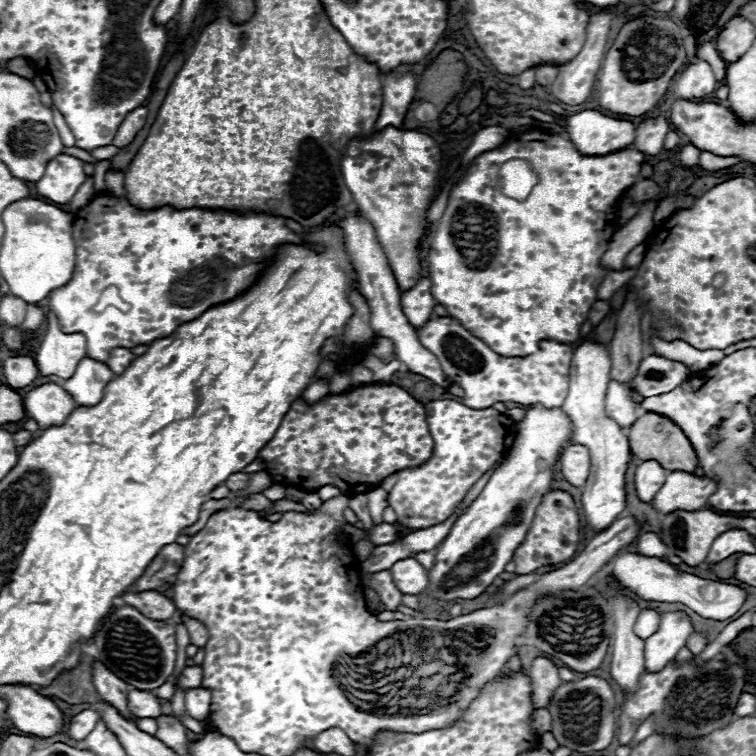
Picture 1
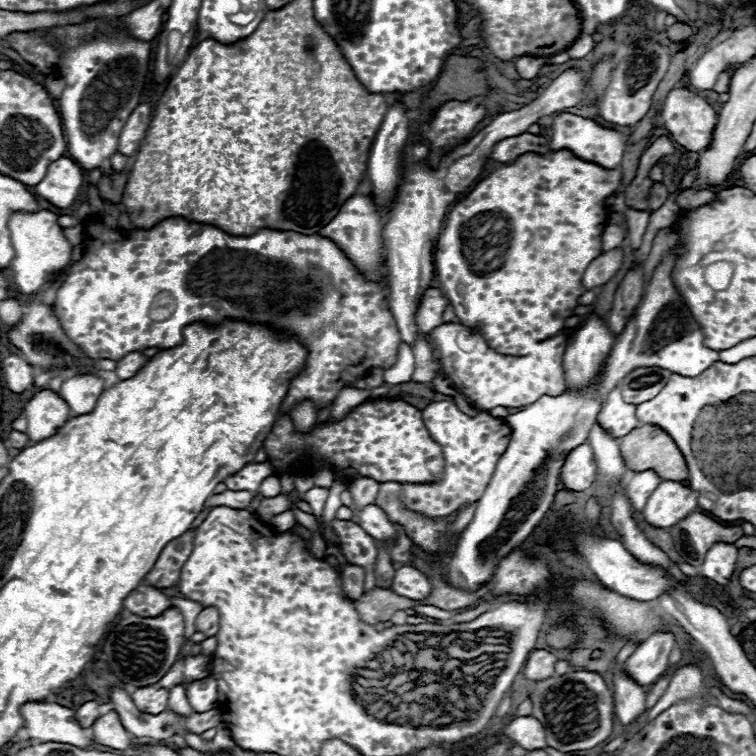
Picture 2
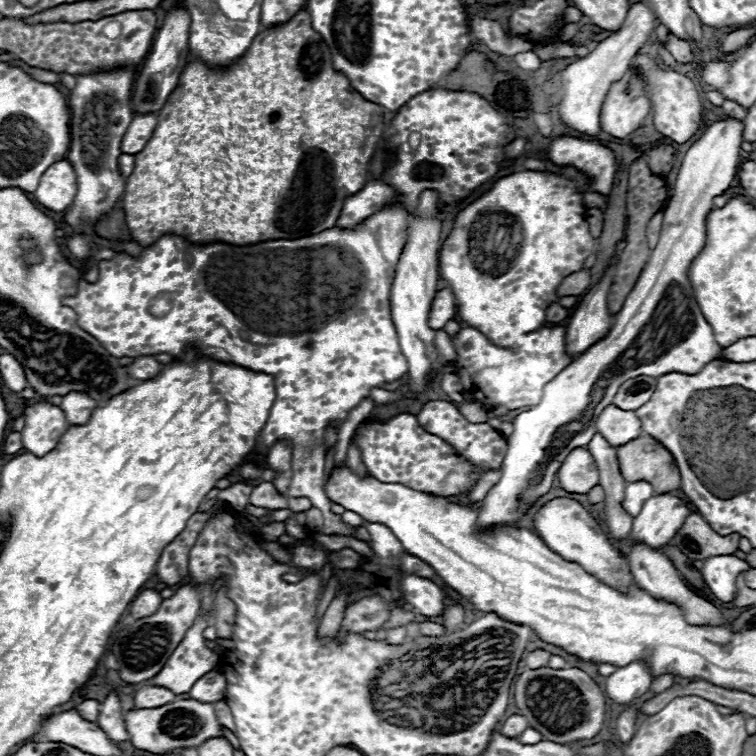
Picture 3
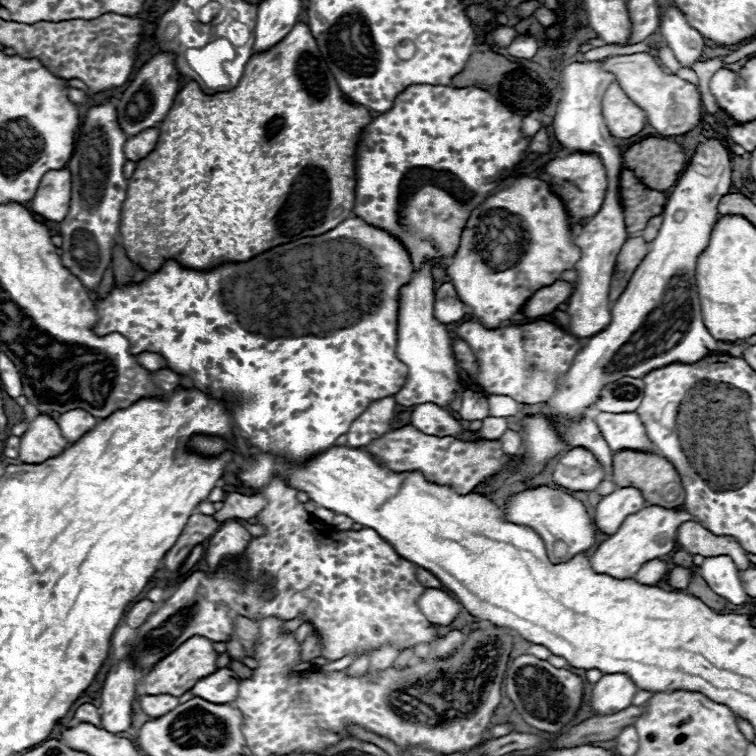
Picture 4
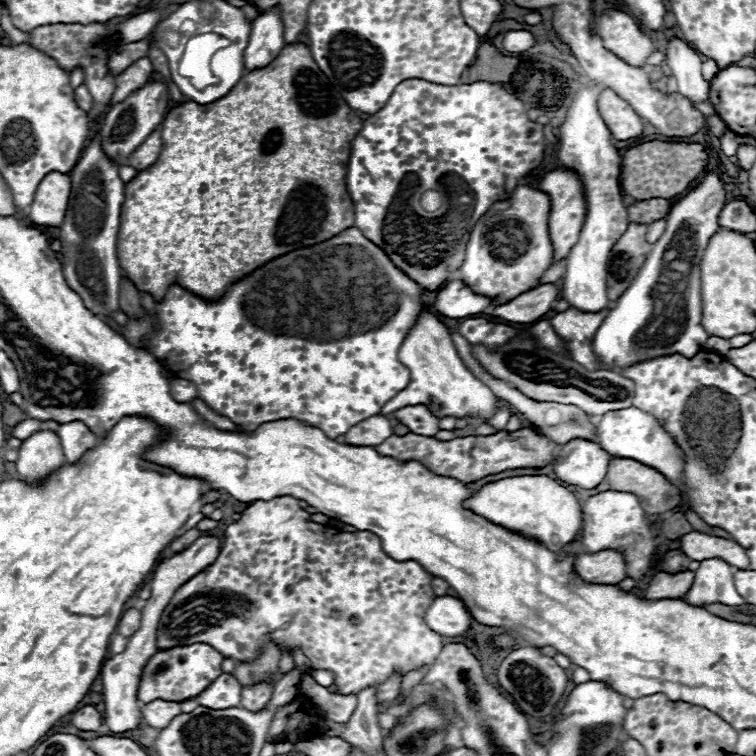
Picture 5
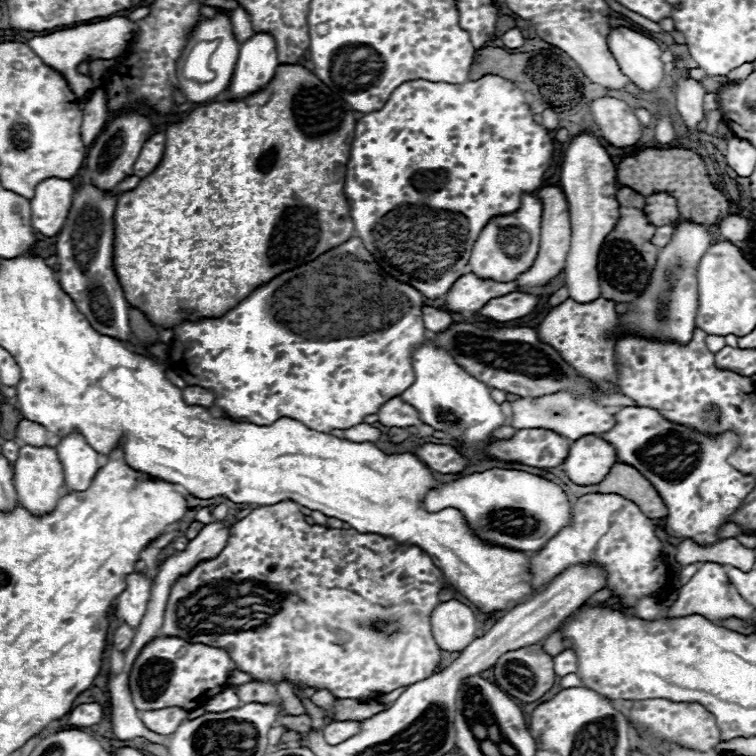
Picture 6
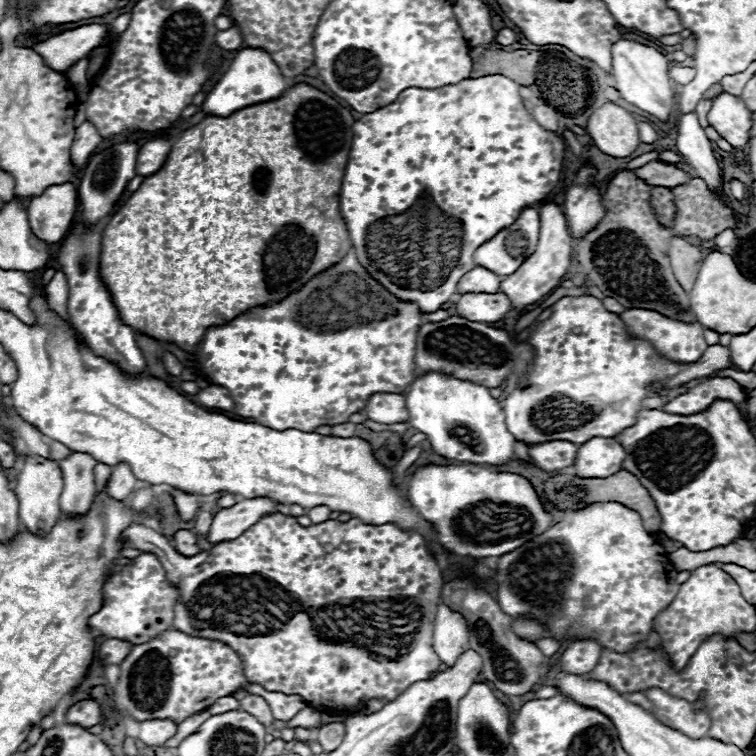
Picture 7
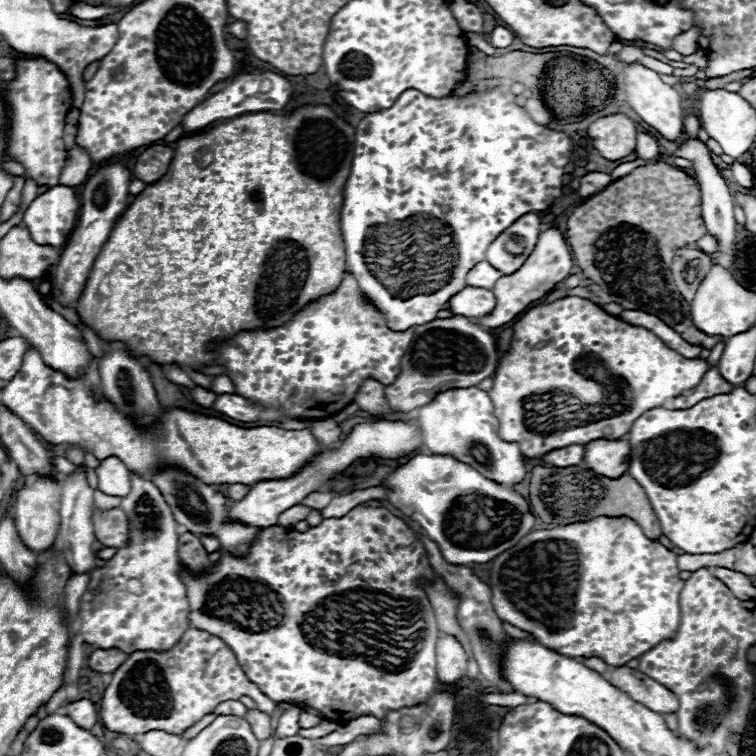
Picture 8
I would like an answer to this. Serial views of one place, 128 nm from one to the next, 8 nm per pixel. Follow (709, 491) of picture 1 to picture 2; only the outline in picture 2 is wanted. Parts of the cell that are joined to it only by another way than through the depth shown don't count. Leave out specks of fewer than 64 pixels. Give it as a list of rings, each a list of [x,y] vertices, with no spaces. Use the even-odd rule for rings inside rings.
[[[664,480],[648,498],[642,514],[644,520],[658,528],[670,528],[676,520],[692,514],[698,508],[698,492],[684,482]]]

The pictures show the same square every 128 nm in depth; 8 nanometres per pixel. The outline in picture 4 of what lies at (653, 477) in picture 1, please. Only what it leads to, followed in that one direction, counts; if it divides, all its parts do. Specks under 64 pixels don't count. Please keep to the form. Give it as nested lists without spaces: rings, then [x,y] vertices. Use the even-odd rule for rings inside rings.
[[[618,488],[616,492],[604,496],[594,512],[594,522],[600,532],[612,534],[632,512],[644,508],[646,500],[638,488]]]

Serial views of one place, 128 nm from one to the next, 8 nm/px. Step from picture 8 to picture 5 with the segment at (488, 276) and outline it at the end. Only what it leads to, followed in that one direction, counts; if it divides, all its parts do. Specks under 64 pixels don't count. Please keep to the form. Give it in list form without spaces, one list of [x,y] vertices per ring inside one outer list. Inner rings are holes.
[[[560,260],[560,262],[556,262],[556,264],[554,264],[546,274],[544,274],[544,278],[540,280],[540,284],[556,282],[556,280],[564,278],[564,274],[566,274],[566,260]],[[452,280],[436,292],[434,308],[438,310],[438,314],[448,318],[468,318],[472,314],[486,312],[490,304],[492,300],[476,296],[474,292],[468,292],[468,288],[460,284],[460,280]]]

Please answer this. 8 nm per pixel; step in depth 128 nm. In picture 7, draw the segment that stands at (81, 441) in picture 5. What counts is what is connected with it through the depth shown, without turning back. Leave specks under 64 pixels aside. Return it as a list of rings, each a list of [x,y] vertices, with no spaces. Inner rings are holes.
[[[72,452],[64,460],[58,460],[62,476],[64,476],[64,490],[60,496],[60,510],[64,514],[84,514],[88,512],[92,504],[92,496],[96,492],[96,482],[94,482],[94,466],[98,464],[90,454],[86,452]]]

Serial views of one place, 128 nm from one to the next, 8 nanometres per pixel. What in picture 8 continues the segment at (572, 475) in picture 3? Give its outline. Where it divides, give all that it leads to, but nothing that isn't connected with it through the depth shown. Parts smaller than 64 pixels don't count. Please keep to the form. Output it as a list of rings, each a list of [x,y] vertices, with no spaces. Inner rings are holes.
[[[592,440],[584,446],[582,466],[602,476],[622,476],[628,472],[630,444],[626,440]]]

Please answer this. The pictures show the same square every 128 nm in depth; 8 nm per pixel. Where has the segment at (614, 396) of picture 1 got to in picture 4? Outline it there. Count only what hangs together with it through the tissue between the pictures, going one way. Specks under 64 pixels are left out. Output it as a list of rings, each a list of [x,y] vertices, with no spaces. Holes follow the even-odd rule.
[[[598,412],[594,416],[594,422],[598,424],[604,440],[608,440],[608,446],[614,452],[624,448],[654,450],[654,444],[648,440],[644,424],[636,412]]]

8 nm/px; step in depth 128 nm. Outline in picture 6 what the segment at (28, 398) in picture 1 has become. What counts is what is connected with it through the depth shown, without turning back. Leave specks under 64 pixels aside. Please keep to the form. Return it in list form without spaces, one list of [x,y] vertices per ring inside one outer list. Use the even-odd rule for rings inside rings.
[[[24,444],[20,448],[18,460],[14,462],[14,488],[18,492],[20,504],[28,508],[34,516],[42,516],[44,512],[52,512],[56,500],[60,498],[60,486],[64,484],[64,470],[58,460],[58,452],[52,446],[30,446]]]

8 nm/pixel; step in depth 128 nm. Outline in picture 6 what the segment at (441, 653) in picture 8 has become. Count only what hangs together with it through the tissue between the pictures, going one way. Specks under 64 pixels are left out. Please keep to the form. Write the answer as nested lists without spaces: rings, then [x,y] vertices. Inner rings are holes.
[[[458,600],[440,602],[430,614],[436,644],[446,652],[464,650],[476,638],[476,614]]]

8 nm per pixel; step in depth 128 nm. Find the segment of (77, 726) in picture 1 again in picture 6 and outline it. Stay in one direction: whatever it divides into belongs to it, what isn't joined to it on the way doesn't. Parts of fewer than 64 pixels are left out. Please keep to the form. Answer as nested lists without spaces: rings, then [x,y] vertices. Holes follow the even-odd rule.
[[[92,702],[92,704],[80,704],[68,714],[68,722],[78,728],[88,728],[94,726],[102,720],[102,706]]]

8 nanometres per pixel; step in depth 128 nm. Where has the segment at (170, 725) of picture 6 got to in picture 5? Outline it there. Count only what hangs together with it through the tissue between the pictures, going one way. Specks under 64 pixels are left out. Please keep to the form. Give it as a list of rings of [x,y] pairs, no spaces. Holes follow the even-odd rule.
[[[195,698],[182,702],[154,700],[154,702],[148,702],[142,706],[142,718],[152,728],[164,728],[164,726],[168,726],[168,720],[172,720],[172,716],[192,712],[198,705]]]

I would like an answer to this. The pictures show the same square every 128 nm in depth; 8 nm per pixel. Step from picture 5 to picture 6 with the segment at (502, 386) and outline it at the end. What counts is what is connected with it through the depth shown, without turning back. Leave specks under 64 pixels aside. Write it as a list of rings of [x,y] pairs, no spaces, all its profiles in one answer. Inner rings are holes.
[[[424,306],[422,320],[424,320],[426,330],[430,330],[434,334],[440,334],[448,326],[452,326],[452,318],[450,318],[450,314],[446,310],[436,310],[436,308],[430,308],[430,306]]]

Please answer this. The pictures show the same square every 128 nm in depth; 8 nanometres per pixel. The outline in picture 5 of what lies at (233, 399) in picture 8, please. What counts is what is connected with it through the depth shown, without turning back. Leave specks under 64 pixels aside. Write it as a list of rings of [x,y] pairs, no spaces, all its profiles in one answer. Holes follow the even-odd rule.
[[[170,378],[170,394],[178,402],[188,402],[196,396],[196,386],[184,378]]]

